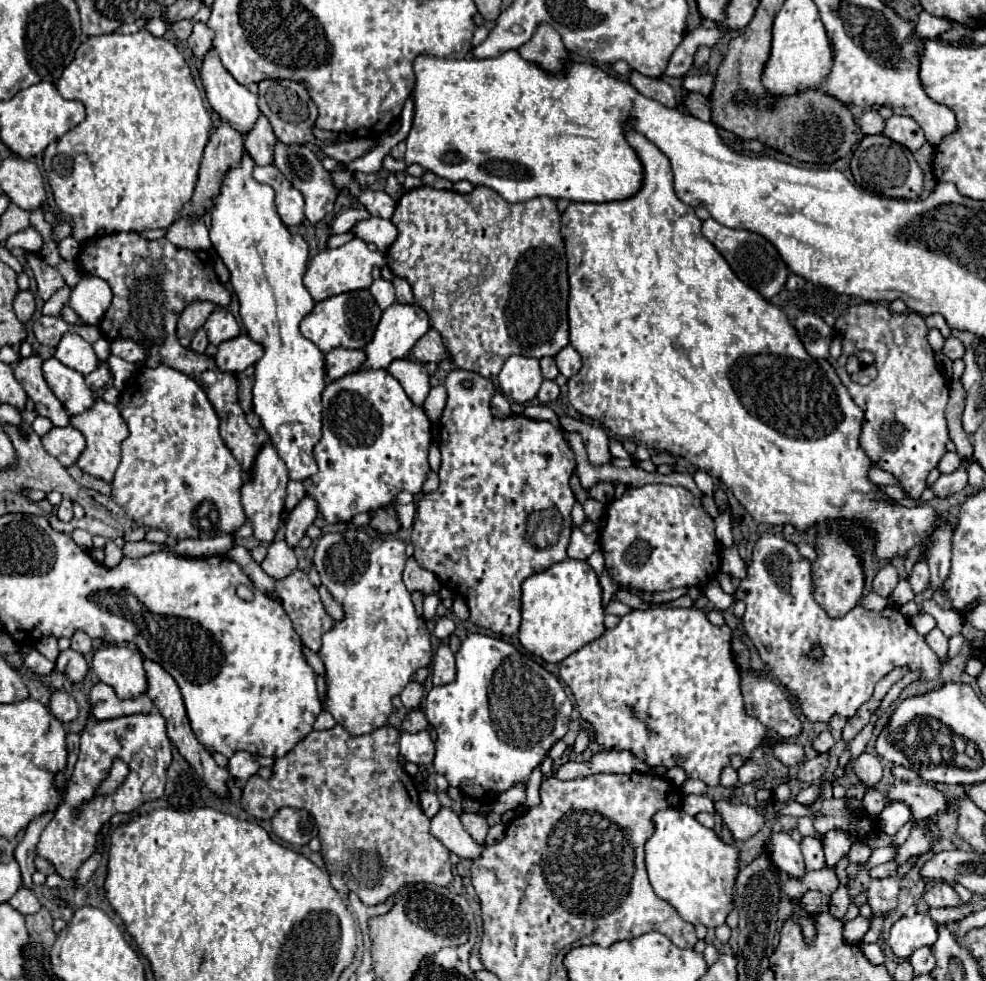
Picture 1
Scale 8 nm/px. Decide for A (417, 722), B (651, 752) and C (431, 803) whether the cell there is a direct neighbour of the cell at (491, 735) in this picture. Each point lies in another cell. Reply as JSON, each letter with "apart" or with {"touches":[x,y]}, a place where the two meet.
{"A":{"touches":[425,716]},"B":{"touches":[560,681]},"C":"apart"}

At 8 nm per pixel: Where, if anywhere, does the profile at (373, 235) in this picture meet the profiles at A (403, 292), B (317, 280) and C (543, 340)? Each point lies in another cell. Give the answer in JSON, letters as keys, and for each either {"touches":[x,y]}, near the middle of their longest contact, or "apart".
{"A":"apart","B":{"touches":[362,239]},"C":{"touches":[396,234]}}

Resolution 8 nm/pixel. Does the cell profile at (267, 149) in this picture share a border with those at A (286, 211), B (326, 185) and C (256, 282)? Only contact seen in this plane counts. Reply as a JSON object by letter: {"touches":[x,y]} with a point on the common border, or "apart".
{"A":{"touches":[264,165]},"B":{"touches":[273,152]},"C":{"touches":[251,156]}}

